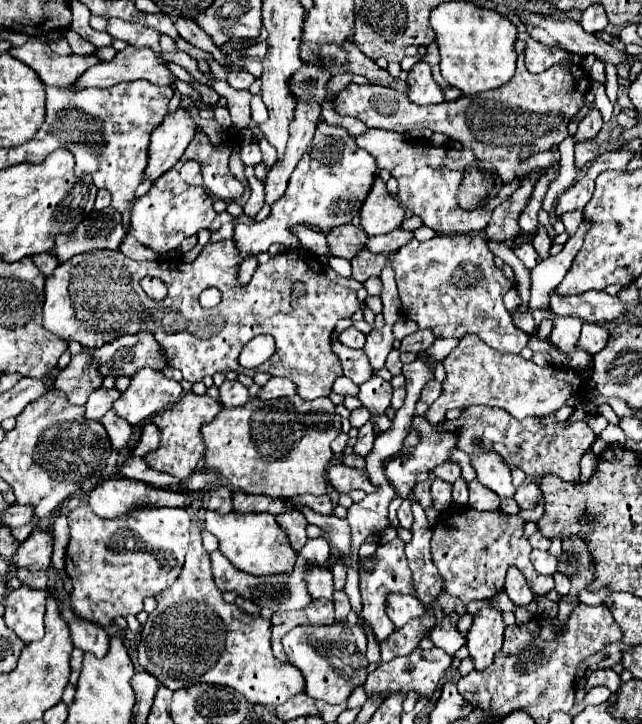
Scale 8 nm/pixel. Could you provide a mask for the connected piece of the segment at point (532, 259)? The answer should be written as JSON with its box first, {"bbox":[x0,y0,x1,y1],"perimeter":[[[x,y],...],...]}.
{"bbox":[513,242,539,268],"perimeter":[[[523,242],[523,244],[517,244],[517,246],[513,246],[513,252],[517,254],[517,258],[527,266],[527,268],[533,268],[533,266],[537,266],[539,264],[539,254],[535,252],[535,248],[533,248],[533,244],[531,242]]]}

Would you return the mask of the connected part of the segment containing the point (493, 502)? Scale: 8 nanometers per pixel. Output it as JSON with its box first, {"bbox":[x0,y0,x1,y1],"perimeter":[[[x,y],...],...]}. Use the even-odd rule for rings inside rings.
{"bbox":[469,480,499,510],"perimeter":[[[473,480],[469,484],[469,506],[475,510],[497,510],[499,508],[499,496],[483,486],[481,482]]]}

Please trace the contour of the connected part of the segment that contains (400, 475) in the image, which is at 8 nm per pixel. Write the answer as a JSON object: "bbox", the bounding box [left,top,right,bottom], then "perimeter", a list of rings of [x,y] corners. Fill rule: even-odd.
{"bbox":[385,414,457,498],"perimeter":[[[415,414],[411,428],[415,428],[419,432],[419,442],[415,446],[409,448],[407,454],[397,454],[393,458],[389,458],[389,462],[385,464],[385,476],[387,480],[397,488],[397,494],[401,494],[403,498],[409,496],[409,492],[413,490],[415,482],[417,482],[417,474],[421,472],[429,472],[435,466],[439,466],[441,462],[449,460],[449,450],[457,444],[457,430],[439,430],[439,424],[431,424],[425,416]]]}

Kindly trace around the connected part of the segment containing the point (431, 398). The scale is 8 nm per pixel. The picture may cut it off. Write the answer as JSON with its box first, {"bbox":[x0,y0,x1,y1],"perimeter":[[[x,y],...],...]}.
{"bbox":[421,380,441,404],"perimeter":[[[429,380],[421,390],[421,400],[425,404],[433,404],[439,398],[439,394],[441,394],[441,384],[437,380]]]}

